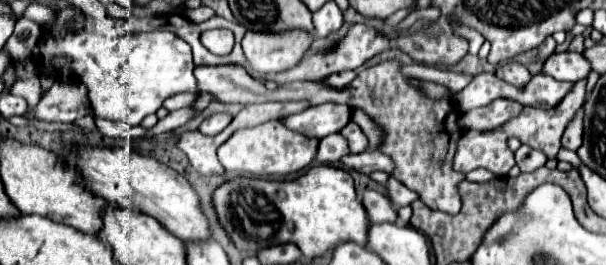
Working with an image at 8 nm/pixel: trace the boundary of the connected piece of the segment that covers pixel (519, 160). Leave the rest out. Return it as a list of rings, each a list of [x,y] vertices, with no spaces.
[[[522,145],[516,151],[516,165],[520,167],[522,173],[532,173],[536,169],[540,169],[546,163],[546,155],[542,151],[536,151],[528,145]]]

